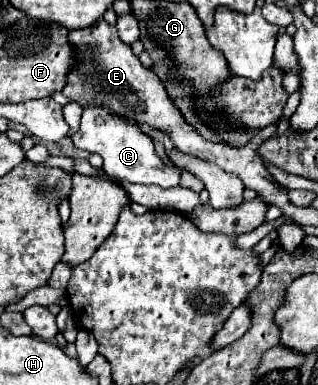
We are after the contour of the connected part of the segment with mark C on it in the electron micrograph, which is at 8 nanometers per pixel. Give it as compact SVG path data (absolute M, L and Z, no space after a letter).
M87 108L81 116L81 128L73 136L73 144L79 150L87 150L93 154L99 154L103 158L103 170L113 176L121 178L133 184L145 184L145 186L161 186L161 188L173 188L181 180L179 168L167 168L165 162L157 156L153 142L147 134L139 130L137 124L111 116L107 108Z

